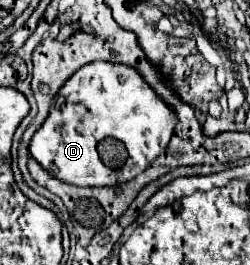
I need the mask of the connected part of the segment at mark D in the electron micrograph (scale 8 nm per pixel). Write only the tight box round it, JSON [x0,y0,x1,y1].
[30,61,178,187]

